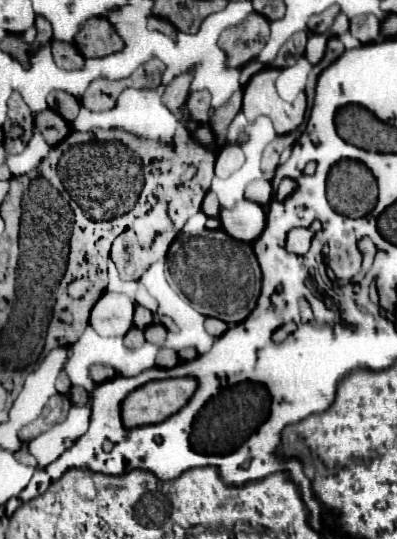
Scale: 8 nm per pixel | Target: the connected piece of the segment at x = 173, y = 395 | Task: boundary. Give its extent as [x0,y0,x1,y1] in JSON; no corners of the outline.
[122,377,198,427]

